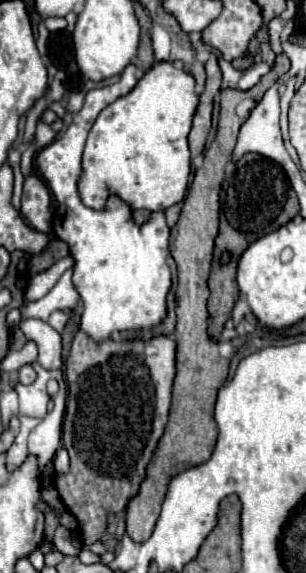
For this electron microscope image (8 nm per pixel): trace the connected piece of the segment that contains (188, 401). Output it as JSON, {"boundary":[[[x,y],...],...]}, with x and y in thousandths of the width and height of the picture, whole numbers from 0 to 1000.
{"boundary":[[[905,99],[892,120],[820,155],[820,159],[788,159],[788,155],[722,155],[722,197],[716,197],[716,222],[709,222],[709,246],[676,260],[670,267],[670,291],[676,302],[650,302],[650,309],[624,319],[618,337],[605,344],[598,365],[592,365],[592,379],[578,386],[578,393],[559,400],[559,445],[578,459],[578,483],[585,483],[585,501],[572,508],[572,522],[578,522],[578,571],[572,571],[572,595],[578,595],[578,654],[572,654],[572,668],[565,668],[565,700],[559,700],[559,714],[552,714],[552,738],[539,745],[533,763],[513,773],[513,784],[500,791],[500,801],[480,815],[480,829],[448,857],[441,867],[428,867],[428,874],[415,878],[415,930],[435,944],[474,944],[493,934],[493,923],[507,920],[507,909],[520,902],[526,892],[526,878],[539,871],[539,857],[546,846],[559,839],[559,832],[578,822],[585,808],[618,808],[650,812],[663,805],[676,805],[676,798],[690,798],[690,784],[703,780],[703,766],[709,766],[709,738],[696,728],[696,710],[703,710],[703,686],[709,679],[729,672],[729,665],[742,661],[742,644],[748,634],[735,627],[716,627],[716,613],[709,602],[676,588],[676,518],[683,518],[683,501],[676,501],[676,483],[683,483],[683,466],[690,466],[690,449],[696,449],[696,417],[709,410],[709,396],[716,396],[716,330],[722,330],[722,316],[729,316],[729,295],[735,284],[755,277],[761,267],[761,253],[781,232],[781,222],[794,218],[794,211],[781,215],[781,204],[768,201],[768,187],[820,169],[833,176],[846,176],[859,169],[859,162],[892,148],[892,141],[905,134],[918,134],[938,124],[938,103],[931,99]]]}

